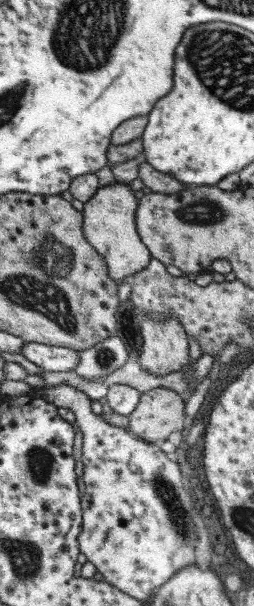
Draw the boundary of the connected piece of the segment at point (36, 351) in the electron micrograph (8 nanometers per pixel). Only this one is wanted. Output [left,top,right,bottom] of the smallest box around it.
[21,342,79,372]

